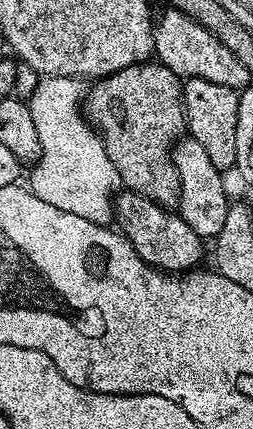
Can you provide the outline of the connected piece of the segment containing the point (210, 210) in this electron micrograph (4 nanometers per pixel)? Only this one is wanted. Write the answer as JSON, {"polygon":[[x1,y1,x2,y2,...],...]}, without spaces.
{"polygon":[[183,138,171,148,169,160,175,163,174,179,177,181,179,198,177,201,177,214,201,238,214,238,221,234,221,226,225,226,225,214,229,197,227,188,223,185,224,173,213,166,209,154,201,147,201,142,190,138]]}

